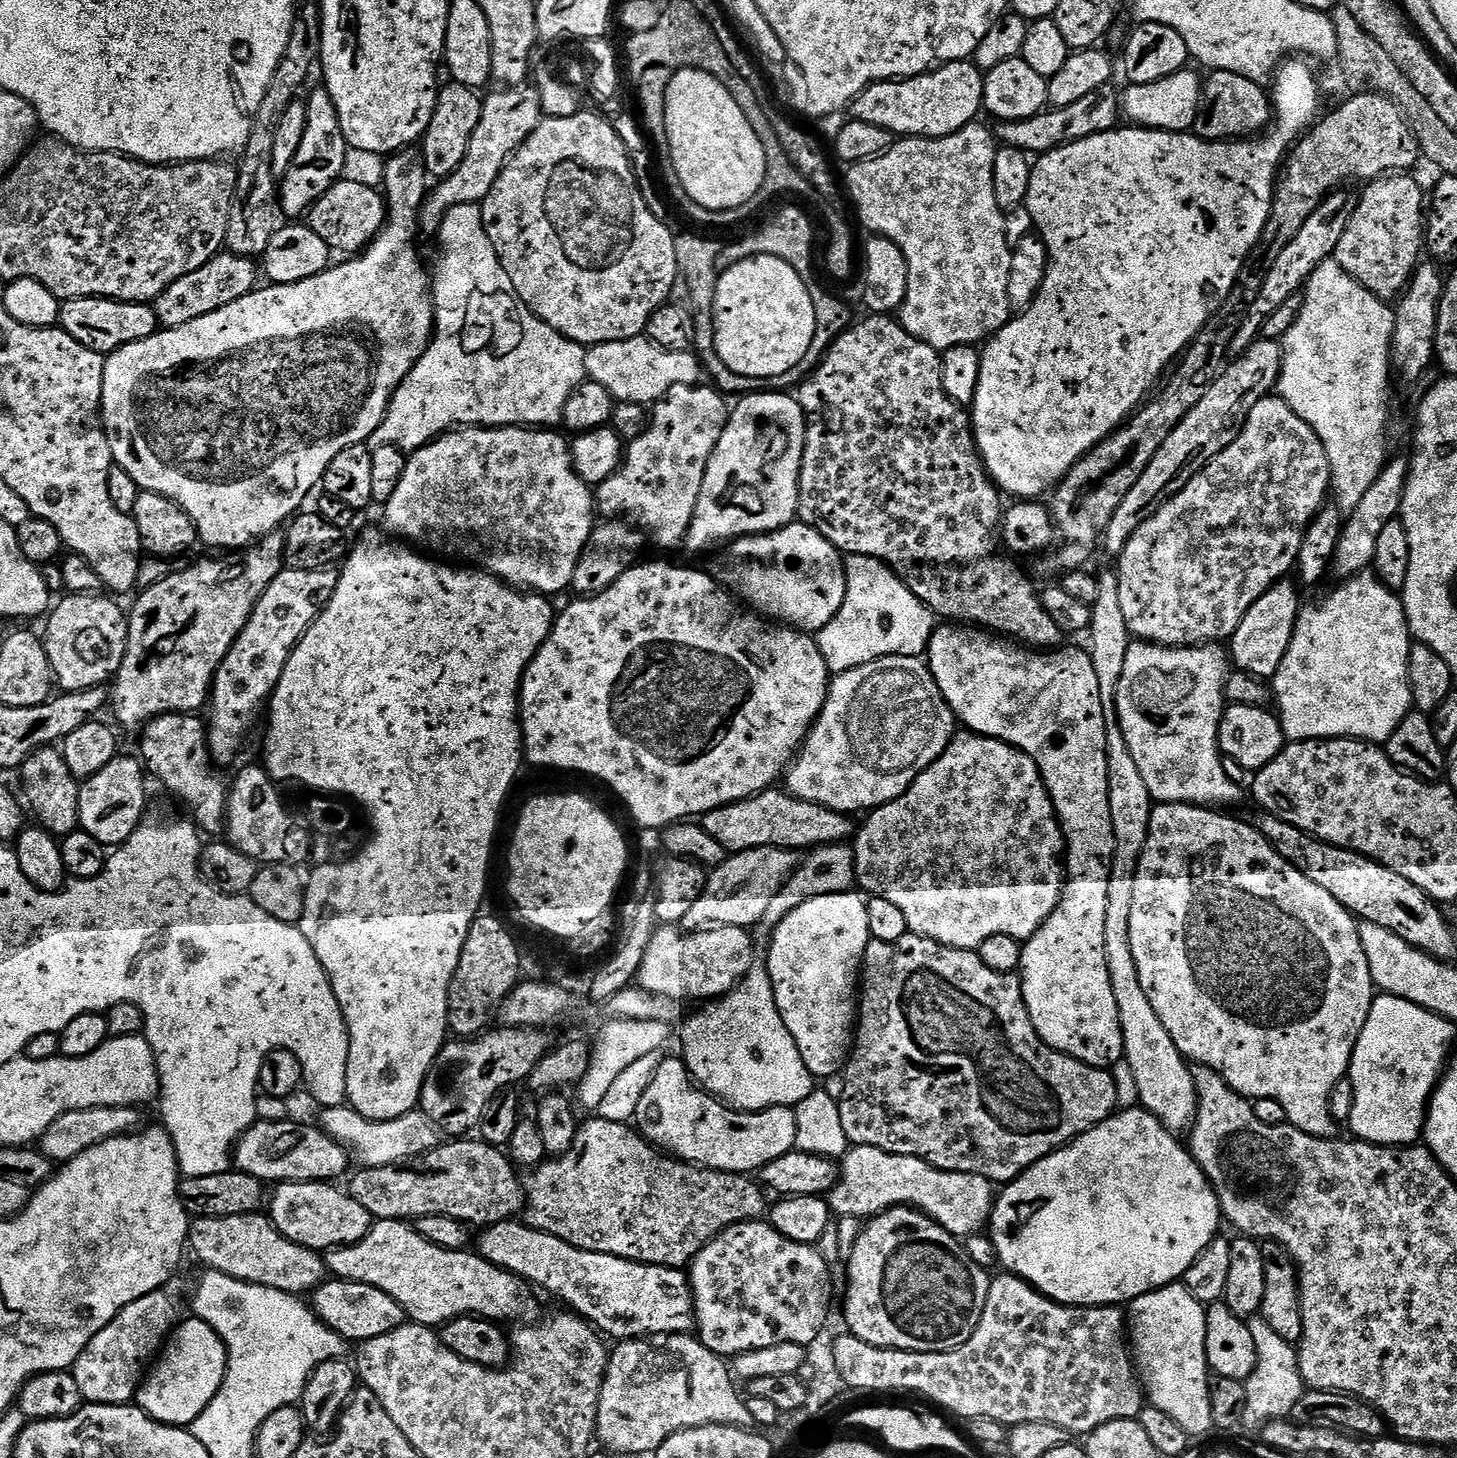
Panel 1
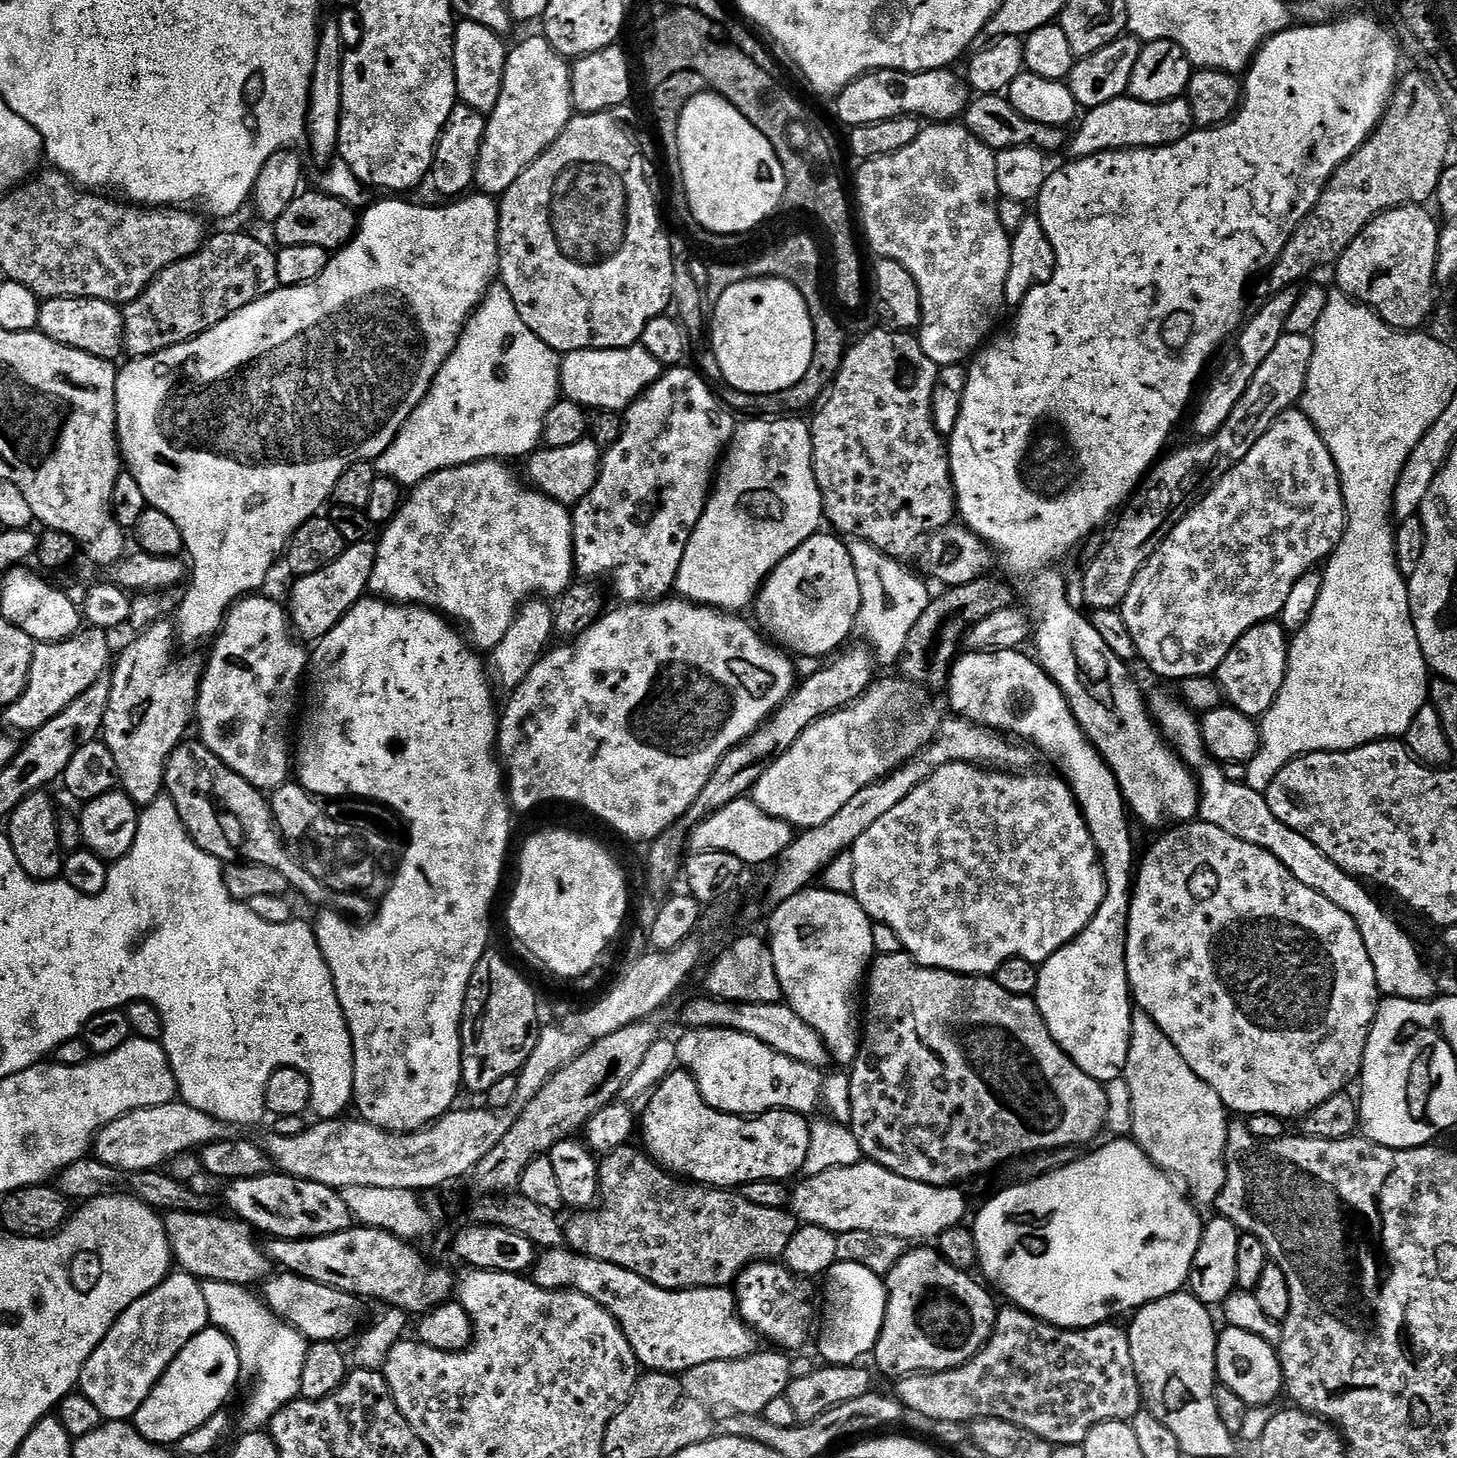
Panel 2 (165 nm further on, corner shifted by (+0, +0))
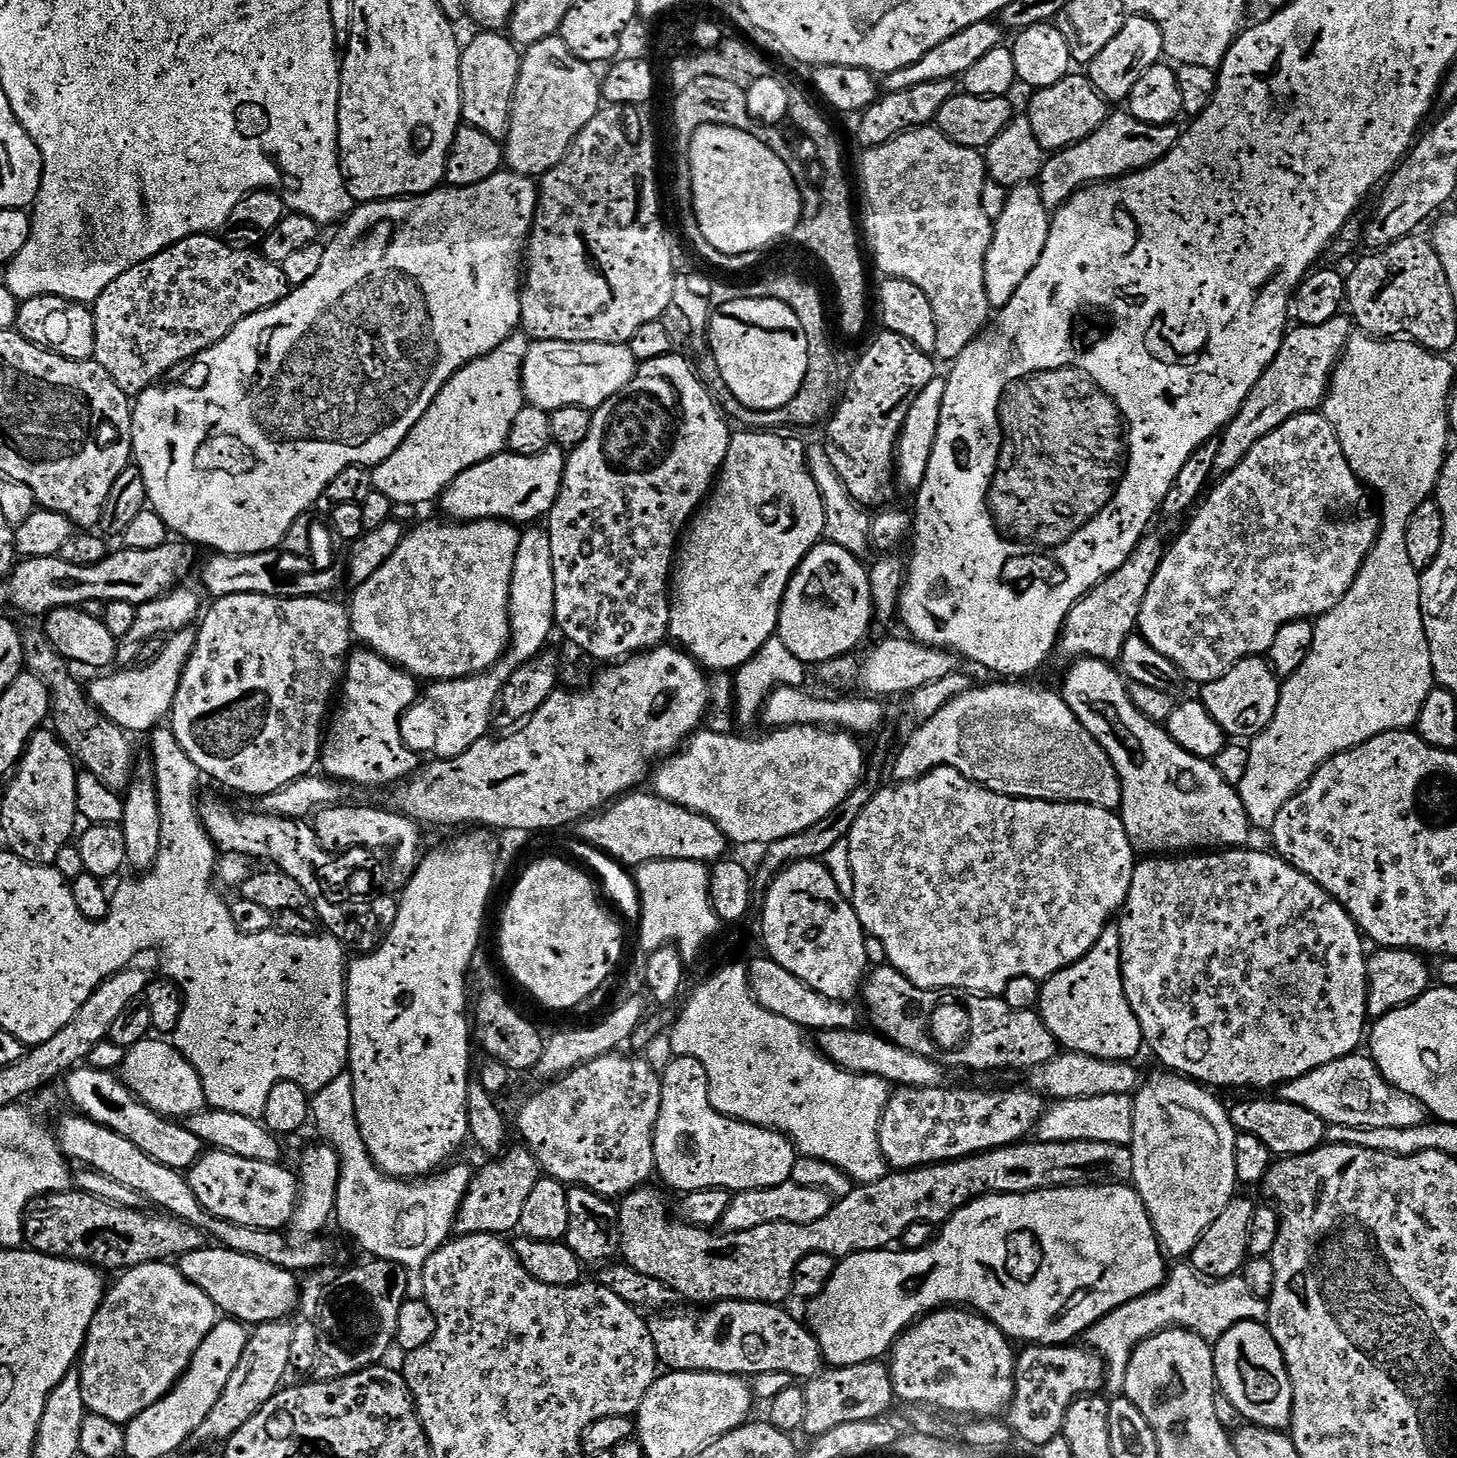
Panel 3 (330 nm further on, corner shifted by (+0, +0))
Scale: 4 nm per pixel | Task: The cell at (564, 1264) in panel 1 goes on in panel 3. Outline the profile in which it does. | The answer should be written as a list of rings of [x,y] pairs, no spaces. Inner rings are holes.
[[[726,1300],[721,1303],[711,1305],[711,1307],[709,1307],[707,1311],[705,1311],[705,1312],[708,1312],[705,1314],[705,1316],[664,1316],[668,1314],[657,1315],[660,1317],[658,1317],[657,1320],[654,1322],[652,1320],[650,1324],[650,1329],[652,1331],[652,1342],[656,1347],[656,1359],[657,1361],[659,1361],[661,1365],[663,1365],[663,1367],[665,1364],[666,1367],[664,1368],[667,1369],[668,1372],[716,1372],[718,1374],[736,1375],[736,1376],[741,1376],[745,1378],[753,1378],[752,1376],[756,1376],[755,1378],[775,1377],[777,1374],[783,1374],[785,1377],[788,1377],[788,1378],[792,1378],[792,1376],[804,1376],[803,1378],[813,1378],[813,1377],[819,1376],[822,1369],[825,1367],[826,1361],[825,1361],[824,1355],[820,1352],[820,1347],[818,1346],[818,1342],[816,1341],[815,1335],[813,1335],[813,1333],[809,1331],[809,1329],[805,1327],[805,1325],[804,1325],[804,1328],[805,1328],[804,1329],[803,1326],[800,1325],[799,1322],[796,1321],[795,1318],[792,1317],[790,1313],[783,1312],[784,1310],[785,1309],[783,1307],[780,1307],[774,1304],[755,1304],[754,1302],[750,1302],[749,1300]]]

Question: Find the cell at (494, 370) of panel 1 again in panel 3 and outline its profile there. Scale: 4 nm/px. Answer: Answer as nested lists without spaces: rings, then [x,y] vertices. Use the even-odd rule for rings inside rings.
[[[517,334],[488,356],[467,364],[453,374],[450,382],[434,398],[430,410],[410,430],[410,434],[382,463],[371,469],[372,487],[386,494],[393,505],[428,504],[432,499],[443,497],[444,492],[463,472],[501,455],[509,447],[512,424],[526,408],[524,394],[524,360],[527,359],[530,340],[527,335]]]

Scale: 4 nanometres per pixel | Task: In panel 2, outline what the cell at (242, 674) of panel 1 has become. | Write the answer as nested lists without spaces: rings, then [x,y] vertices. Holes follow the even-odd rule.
[[[367,539],[347,545],[339,558],[330,562],[330,566],[322,566],[322,570],[314,574],[293,579],[292,597],[286,600],[286,607],[295,635],[301,641],[315,642],[330,634],[330,630],[334,630],[342,617],[369,591],[368,583],[375,561],[376,544]]]

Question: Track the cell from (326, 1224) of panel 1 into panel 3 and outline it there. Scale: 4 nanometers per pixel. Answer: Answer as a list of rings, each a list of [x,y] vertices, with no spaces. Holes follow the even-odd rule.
[[[209,1151],[201,1157],[200,1163],[193,1167],[188,1173],[188,1185],[194,1190],[194,1198],[202,1202],[202,1206],[211,1216],[219,1220],[232,1222],[238,1226],[247,1228],[264,1228],[268,1232],[284,1230],[284,1227],[293,1223],[296,1215],[297,1205],[300,1202],[300,1185],[295,1171],[290,1172],[286,1168],[280,1168],[277,1163],[266,1164],[238,1158],[229,1152]]]

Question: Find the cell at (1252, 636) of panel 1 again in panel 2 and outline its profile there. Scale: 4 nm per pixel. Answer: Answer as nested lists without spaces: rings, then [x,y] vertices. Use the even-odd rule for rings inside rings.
[[[1265,620],[1263,624],[1255,624],[1253,628],[1246,630],[1246,634],[1238,638],[1230,654],[1226,654],[1222,666],[1214,674],[1219,681],[1223,699],[1242,714],[1253,718],[1264,717],[1282,690],[1288,669],[1289,643],[1283,624],[1276,620]]]

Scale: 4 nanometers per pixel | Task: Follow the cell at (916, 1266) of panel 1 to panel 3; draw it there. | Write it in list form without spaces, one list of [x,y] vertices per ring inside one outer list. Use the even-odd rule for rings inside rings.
[[[937,1310],[907,1328],[890,1349],[892,1360],[887,1361],[887,1366],[895,1399],[905,1400],[908,1406],[923,1406],[944,1414],[957,1412],[960,1416],[968,1416],[964,1418],[999,1417],[1011,1404],[1016,1385],[1016,1356],[1011,1346],[1004,1331],[978,1312]]]

